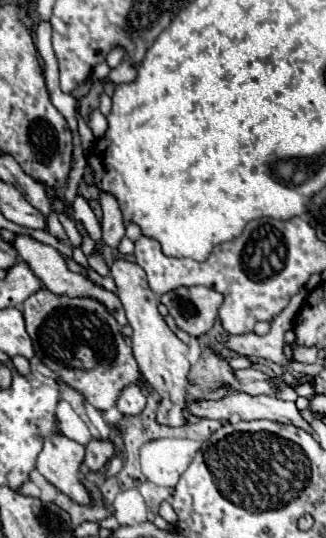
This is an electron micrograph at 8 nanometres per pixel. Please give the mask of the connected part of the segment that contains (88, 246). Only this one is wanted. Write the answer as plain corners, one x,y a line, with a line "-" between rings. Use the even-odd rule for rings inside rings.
75,220
75,226
77,226
77,230
79,230
81,238
83,238
83,240
81,240
81,250
83,250
83,254
85,254
85,256
91,256
91,254
95,252
95,248
97,248
97,242
89,236
89,232
85,230
85,226
83,226
81,222

